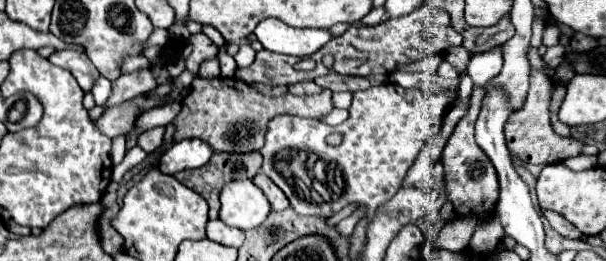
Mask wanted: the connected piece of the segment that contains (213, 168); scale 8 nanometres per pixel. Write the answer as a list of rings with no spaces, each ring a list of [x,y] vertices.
[[[251,151],[247,155],[227,155],[215,153],[213,159],[199,169],[185,169],[173,177],[185,187],[193,189],[209,203],[209,219],[219,217],[219,191],[225,183],[235,179],[253,179],[261,169],[263,155]]]

